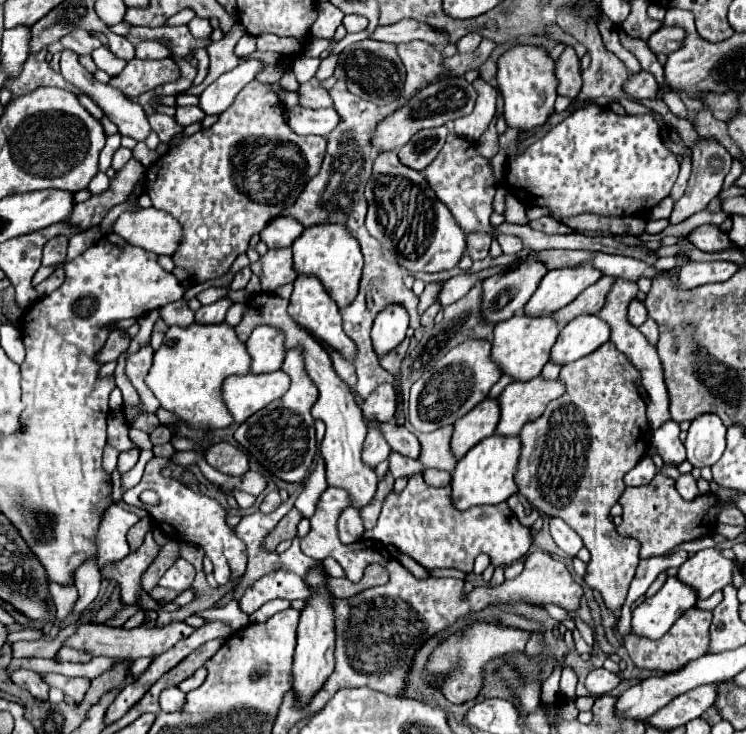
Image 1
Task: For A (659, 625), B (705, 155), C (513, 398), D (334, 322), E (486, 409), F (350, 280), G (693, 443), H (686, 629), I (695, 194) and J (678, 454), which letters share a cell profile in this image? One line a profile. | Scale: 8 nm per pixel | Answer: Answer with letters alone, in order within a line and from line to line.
A
B I
C
D
E
F
G
H
J

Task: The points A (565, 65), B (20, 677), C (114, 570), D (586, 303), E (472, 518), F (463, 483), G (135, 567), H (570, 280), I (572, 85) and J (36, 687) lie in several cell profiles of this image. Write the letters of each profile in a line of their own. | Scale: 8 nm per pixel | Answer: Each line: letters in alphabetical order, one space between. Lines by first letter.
A I
B J
C G
D
E
F
H

